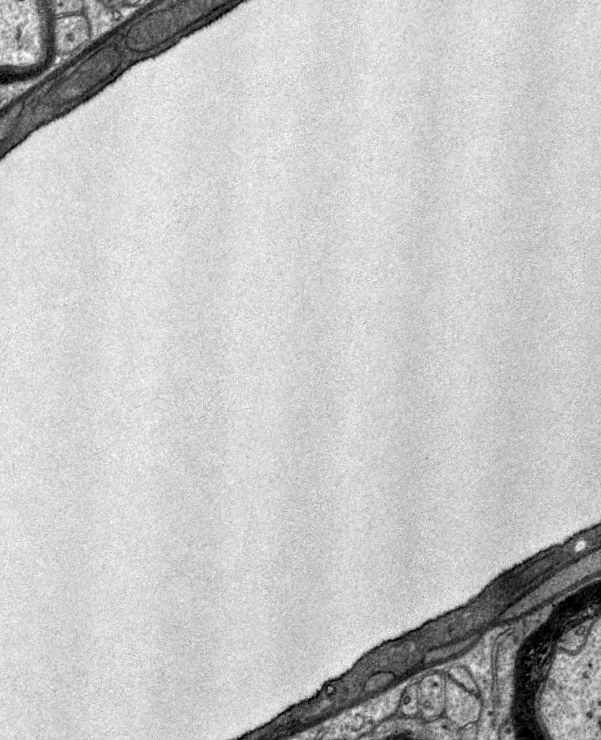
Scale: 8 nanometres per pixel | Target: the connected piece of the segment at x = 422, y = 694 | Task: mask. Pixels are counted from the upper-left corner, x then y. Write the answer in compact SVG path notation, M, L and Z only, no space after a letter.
M432 674L418 684L419 717L423 721L433 720L444 715L445 688L443 674Z

